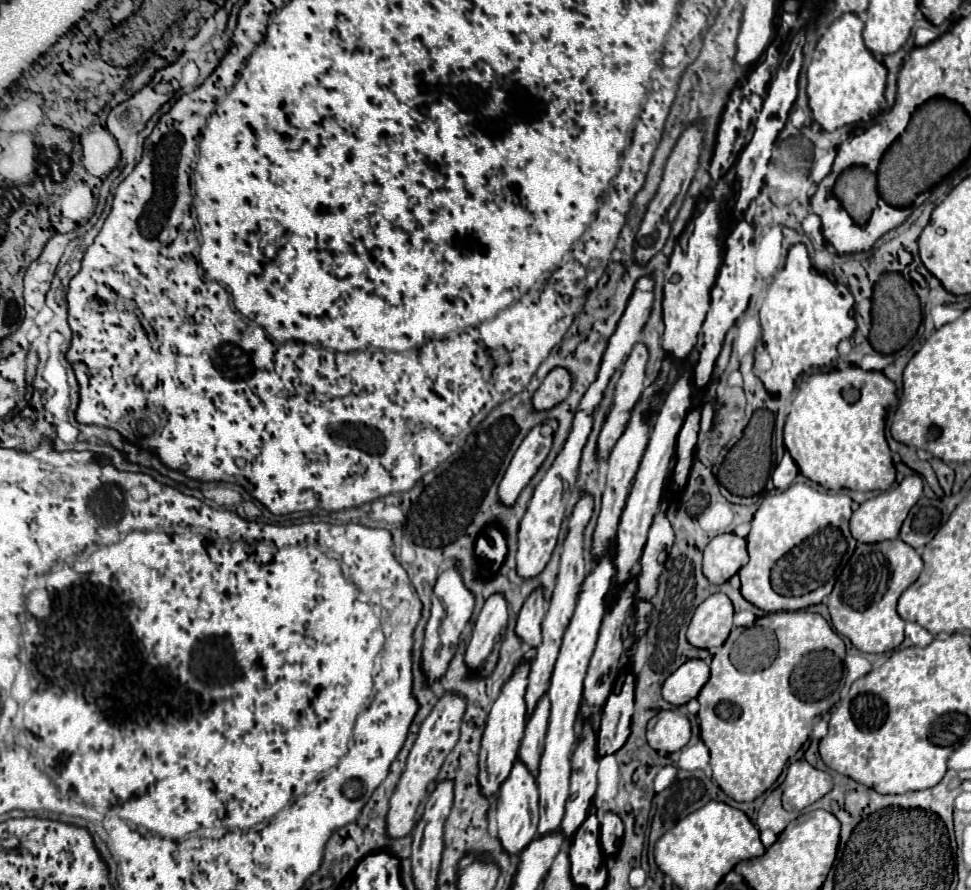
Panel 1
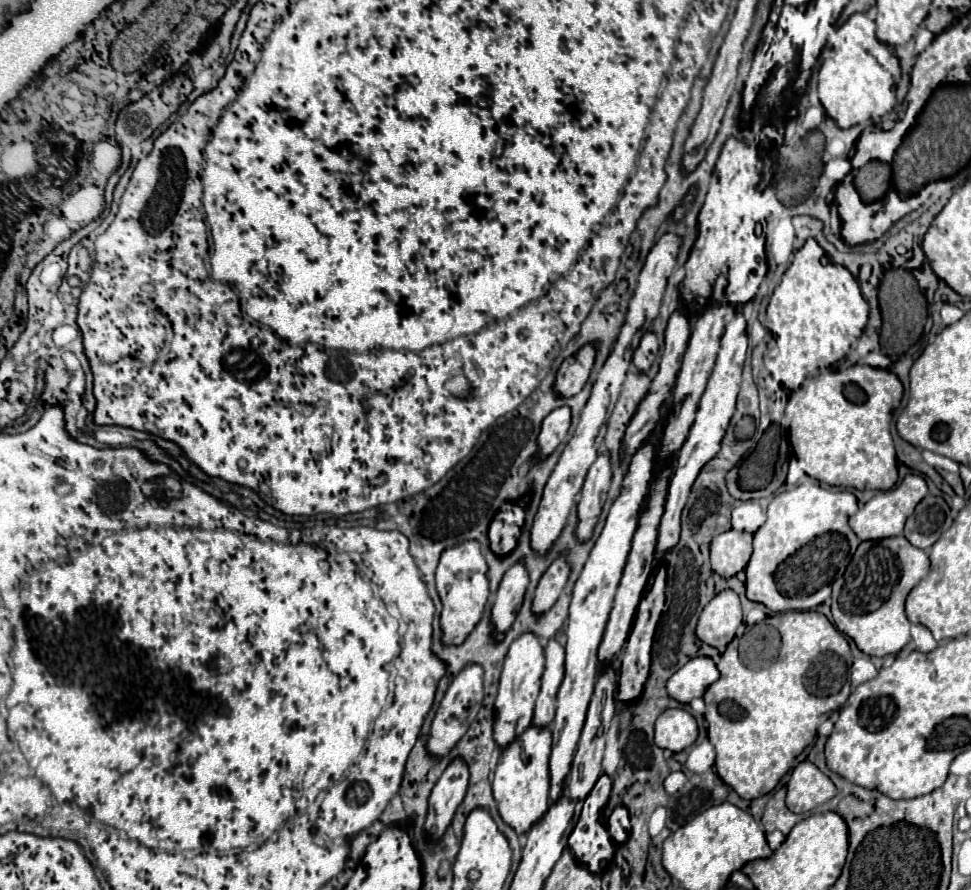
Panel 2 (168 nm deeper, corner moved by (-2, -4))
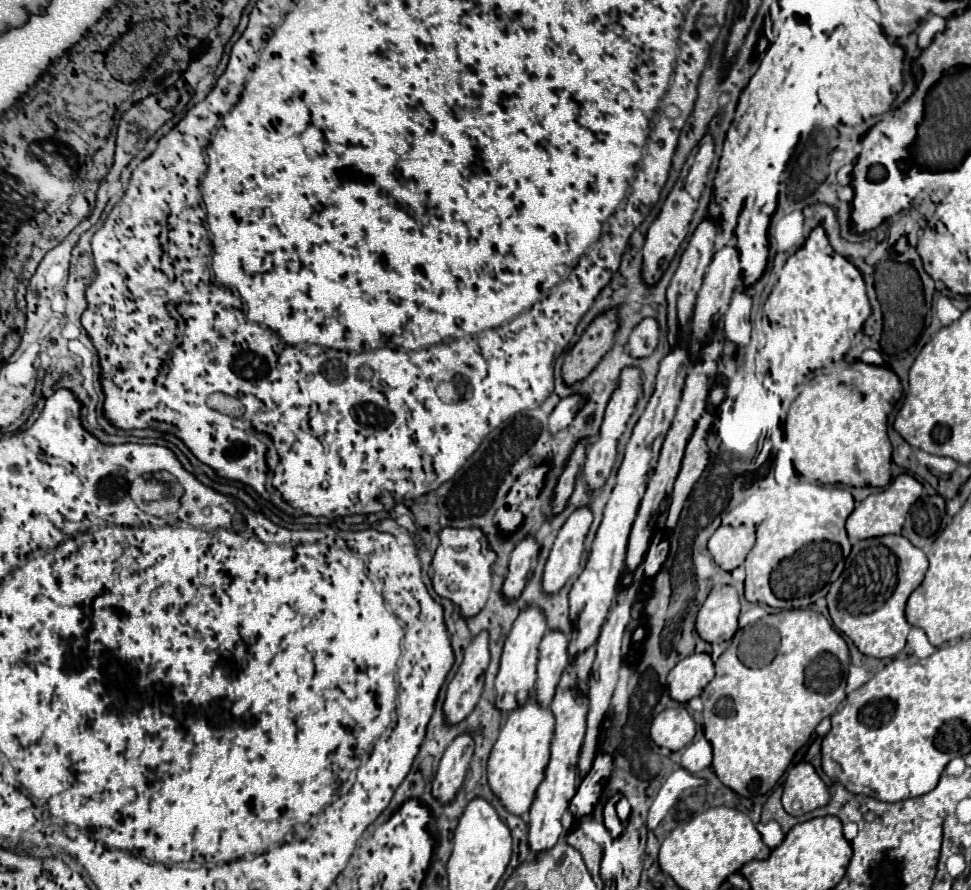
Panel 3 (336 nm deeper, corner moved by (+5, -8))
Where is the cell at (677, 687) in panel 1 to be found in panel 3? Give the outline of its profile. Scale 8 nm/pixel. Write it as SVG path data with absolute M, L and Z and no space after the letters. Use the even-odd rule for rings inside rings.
M691 654L683 658L667 676L669 696L675 702L687 704L691 698L701 696L703 688L713 680L713 662L709 654Z

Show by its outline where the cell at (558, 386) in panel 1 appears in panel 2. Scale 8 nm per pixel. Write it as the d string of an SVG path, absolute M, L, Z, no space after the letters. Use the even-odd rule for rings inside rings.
M586 344L574 356L570 356L562 362L562 366L558 370L558 376L556 376L556 384L554 384L554 388L560 396L570 398L584 388L584 384L586 384L586 380L592 372L596 354L598 354L596 346Z

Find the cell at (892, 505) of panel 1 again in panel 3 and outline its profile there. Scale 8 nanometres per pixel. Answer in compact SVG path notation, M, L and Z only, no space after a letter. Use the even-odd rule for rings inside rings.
M909 474L897 476L885 490L867 496L847 518L847 534L853 540L865 540L865 538L877 538L877 536L887 536L887 534L899 534L905 522L905 516L909 508L915 504L915 500L921 496L921 482L917 482Z

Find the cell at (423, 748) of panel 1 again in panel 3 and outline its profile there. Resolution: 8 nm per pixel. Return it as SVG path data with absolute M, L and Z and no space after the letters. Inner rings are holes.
M481 632L465 650L465 658L447 686L445 702L443 702L443 718L447 724L459 724L465 720L479 696L483 692L483 678L489 664L489 650L487 650L487 632Z

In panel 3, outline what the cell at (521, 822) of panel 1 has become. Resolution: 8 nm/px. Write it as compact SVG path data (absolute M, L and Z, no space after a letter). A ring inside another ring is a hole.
M527 702L525 706L513 710L505 720L501 734L491 750L487 764L489 788L499 796L499 802L507 812L515 816L527 814L531 800L535 800L535 788L543 782L543 768L547 768L547 756L551 748L551 736L555 734L555 716L549 708L541 708L537 702Z

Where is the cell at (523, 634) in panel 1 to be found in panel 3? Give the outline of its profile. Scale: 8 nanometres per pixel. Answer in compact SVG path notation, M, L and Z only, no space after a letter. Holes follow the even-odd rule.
M579 508L569 516L545 564L543 592L547 594L559 592L565 586L565 582L575 574L583 552L583 540L591 522L593 522L593 516L587 508Z

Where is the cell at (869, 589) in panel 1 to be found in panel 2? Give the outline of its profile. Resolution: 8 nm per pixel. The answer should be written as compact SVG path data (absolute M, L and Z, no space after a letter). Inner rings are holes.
M904 536L860 542L854 560L850 560L850 568L834 580L832 616L836 628L850 636L868 656L898 654L910 642L912 628L904 612L906 596L928 574L928 570L928 554L912 546Z

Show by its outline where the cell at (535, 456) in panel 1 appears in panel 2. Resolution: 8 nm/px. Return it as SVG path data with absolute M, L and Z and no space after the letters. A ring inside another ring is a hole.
M560 406L552 410L546 420L542 422L542 430L538 436L538 446L540 446L540 456L546 458L548 454L554 452L554 448L564 440L572 420L572 410L568 406Z

